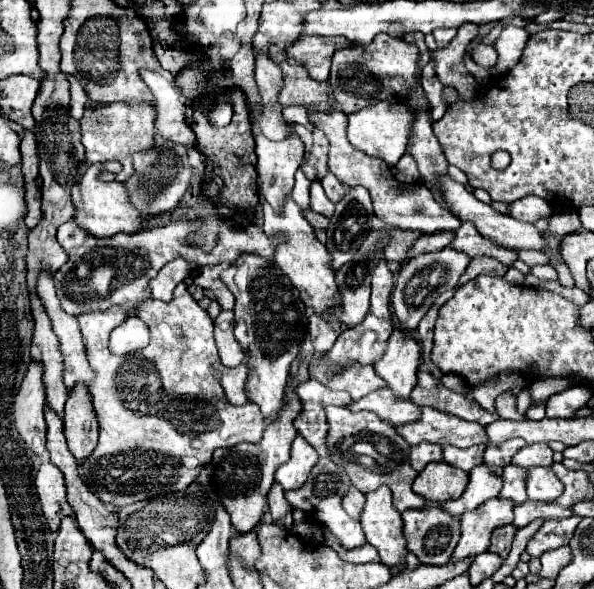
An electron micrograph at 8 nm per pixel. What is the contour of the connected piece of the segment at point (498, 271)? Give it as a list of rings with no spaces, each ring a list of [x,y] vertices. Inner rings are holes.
[[[477,256],[472,258],[464,274],[460,277],[458,286],[464,285],[482,274],[493,275],[494,273],[498,276],[504,276],[507,270],[508,268],[492,257]]]

